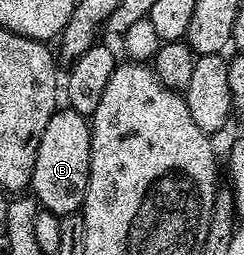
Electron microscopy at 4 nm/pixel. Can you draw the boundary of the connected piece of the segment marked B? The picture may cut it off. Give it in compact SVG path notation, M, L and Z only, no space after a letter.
M57 109L46 125L46 133L42 133L42 141L38 145L38 161L34 161L31 194L43 210L61 217L75 215L83 208L88 178L90 177L90 153L92 152L92 129L89 120L71 109Z

